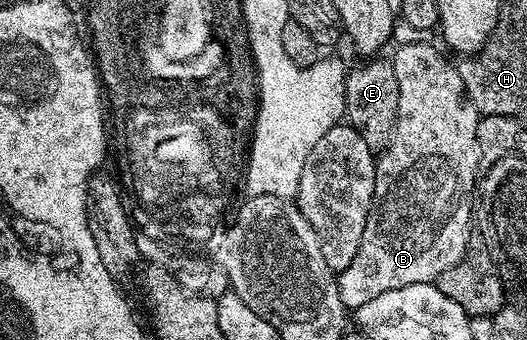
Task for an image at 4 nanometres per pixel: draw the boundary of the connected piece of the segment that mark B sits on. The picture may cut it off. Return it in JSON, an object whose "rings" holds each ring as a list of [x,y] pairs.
{"rings":[[[434,43],[398,45],[394,49],[395,56],[390,57],[397,74],[395,125],[386,148],[378,153],[375,162],[375,185],[361,246],[357,246],[353,262],[337,276],[344,309],[365,306],[365,302],[377,298],[377,294],[385,294],[385,290],[432,283],[439,269],[459,257],[466,233],[471,228],[469,214],[478,169],[477,126],[481,117],[467,96],[458,67],[450,64],[435,48]]]}

